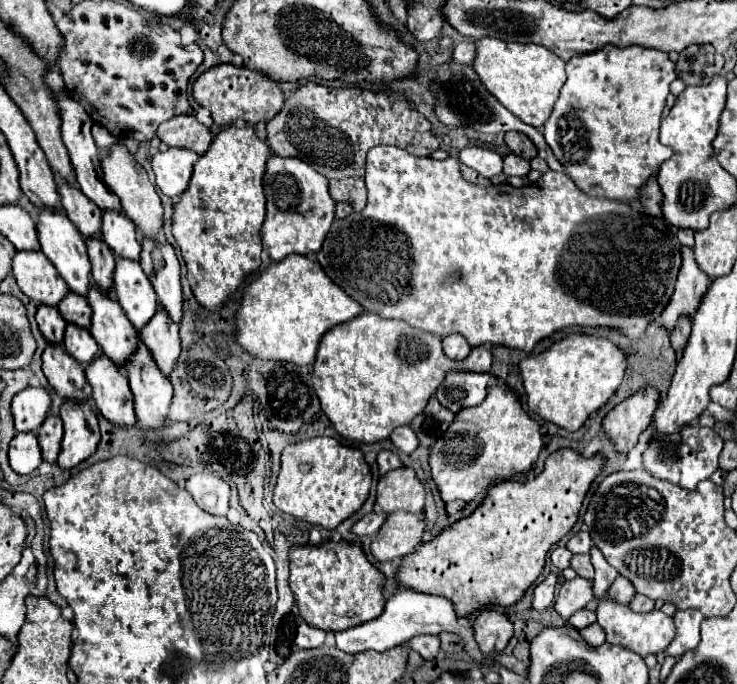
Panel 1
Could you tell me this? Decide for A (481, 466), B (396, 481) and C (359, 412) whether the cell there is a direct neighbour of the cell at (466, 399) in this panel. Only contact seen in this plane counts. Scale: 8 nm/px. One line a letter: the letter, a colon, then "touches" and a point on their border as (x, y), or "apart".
A: touches (477, 404)
B: apart
C: touches (459, 370)

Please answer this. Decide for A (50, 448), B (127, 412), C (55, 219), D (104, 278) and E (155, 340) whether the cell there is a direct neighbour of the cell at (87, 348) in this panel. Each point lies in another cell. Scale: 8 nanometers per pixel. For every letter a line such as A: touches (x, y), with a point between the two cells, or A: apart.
A: apart
B: touches (93, 360)
C: apart
D: apart
E: apart

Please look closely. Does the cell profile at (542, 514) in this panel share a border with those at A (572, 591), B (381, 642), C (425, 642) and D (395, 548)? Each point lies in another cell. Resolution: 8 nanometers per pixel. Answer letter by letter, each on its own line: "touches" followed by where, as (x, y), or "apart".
A: apart
B: touches (435, 595)
C: apart
D: touches (413, 551)

